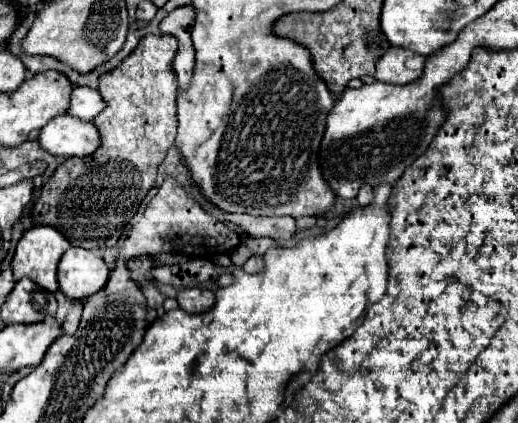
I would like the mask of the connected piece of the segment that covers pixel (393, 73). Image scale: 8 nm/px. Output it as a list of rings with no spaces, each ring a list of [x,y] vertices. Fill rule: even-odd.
[[[388,48],[378,60],[374,78],[386,84],[410,84],[422,76],[424,56],[406,48]]]

